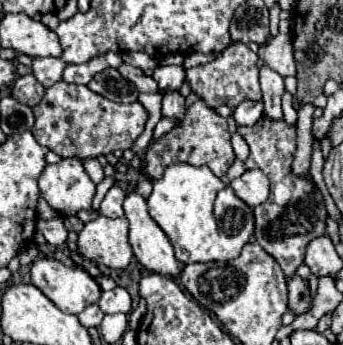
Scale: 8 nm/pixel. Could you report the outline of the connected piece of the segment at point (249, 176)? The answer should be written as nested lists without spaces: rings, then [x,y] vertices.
[[[260,169],[244,171],[244,175],[230,181],[230,187],[250,207],[264,203],[268,199],[268,193],[270,193],[270,181]]]

